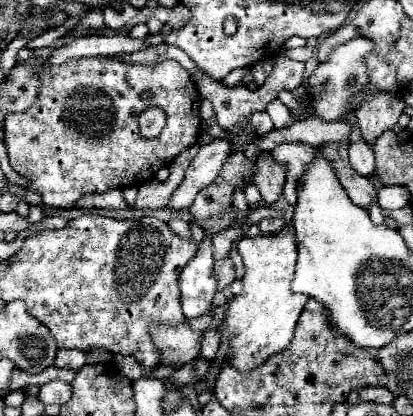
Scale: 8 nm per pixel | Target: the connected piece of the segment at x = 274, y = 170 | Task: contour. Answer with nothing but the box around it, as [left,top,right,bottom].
[254,154,286,204]

